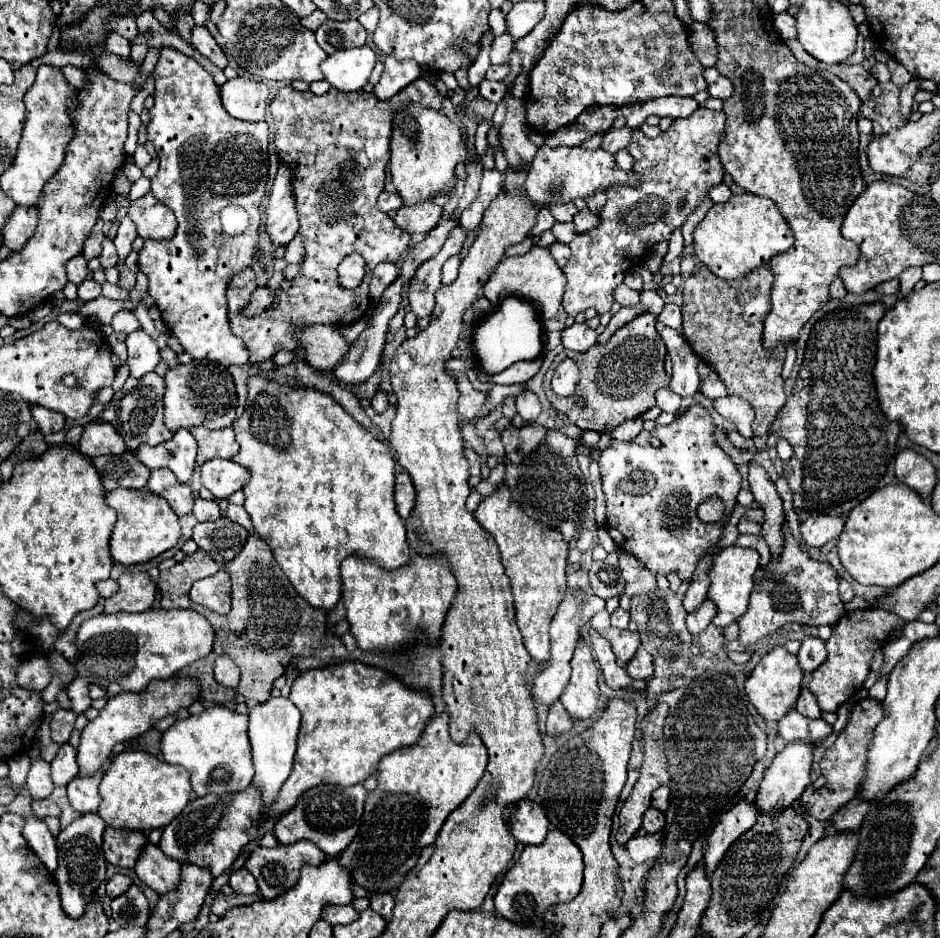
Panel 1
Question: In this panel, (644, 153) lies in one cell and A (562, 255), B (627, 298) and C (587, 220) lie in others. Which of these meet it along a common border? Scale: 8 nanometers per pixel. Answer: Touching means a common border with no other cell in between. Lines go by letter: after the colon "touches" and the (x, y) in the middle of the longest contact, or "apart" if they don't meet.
A: touches (569, 257)
B: touches (615, 289)
C: touches (591, 229)

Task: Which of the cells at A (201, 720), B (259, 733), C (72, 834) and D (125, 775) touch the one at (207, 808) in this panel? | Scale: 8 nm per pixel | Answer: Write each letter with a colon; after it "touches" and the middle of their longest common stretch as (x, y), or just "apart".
A: touches (224, 795)
B: touches (258, 794)
C: apart
D: touches (177, 815)

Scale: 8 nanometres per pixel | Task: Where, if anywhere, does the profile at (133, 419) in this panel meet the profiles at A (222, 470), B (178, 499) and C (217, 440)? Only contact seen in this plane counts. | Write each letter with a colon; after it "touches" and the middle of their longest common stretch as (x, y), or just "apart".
A: apart
B: apart
C: apart

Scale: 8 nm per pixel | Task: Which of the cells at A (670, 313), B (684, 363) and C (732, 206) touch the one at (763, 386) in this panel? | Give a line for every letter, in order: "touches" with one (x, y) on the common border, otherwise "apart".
A: touches (681, 320)
B: touches (690, 346)
C: touches (731, 280)

